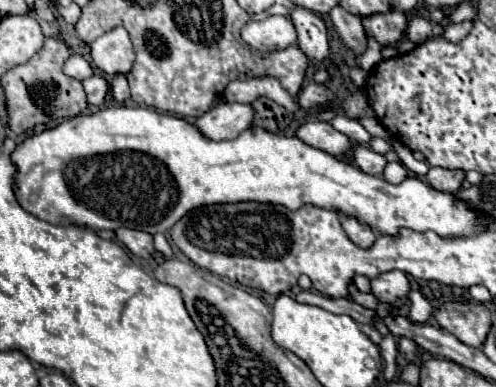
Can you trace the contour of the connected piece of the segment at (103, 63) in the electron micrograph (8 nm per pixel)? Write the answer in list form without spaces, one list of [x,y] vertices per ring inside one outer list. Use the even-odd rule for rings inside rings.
[[[115,27],[91,43],[91,57],[99,69],[107,75],[129,73],[135,61],[129,33],[123,27]]]

